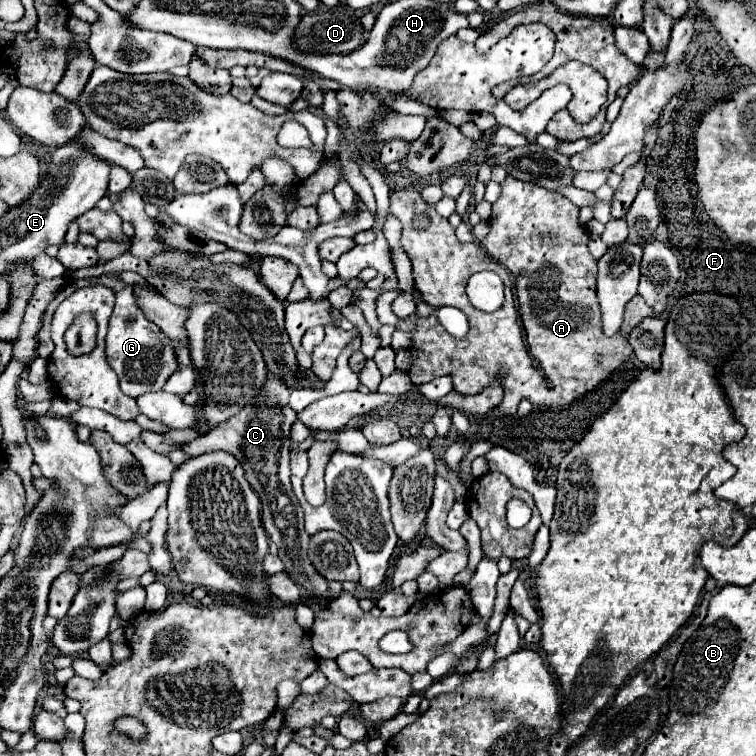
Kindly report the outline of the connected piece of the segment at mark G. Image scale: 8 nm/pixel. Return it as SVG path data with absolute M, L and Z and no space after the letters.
M116 274L100 276L96 280L90 280L88 284L108 286L116 294L116 304L110 316L110 326L108 326L108 336L106 336L106 360L110 368L118 374L122 392L132 398L138 398L140 394L146 394L146 392L158 392L168 380L168 376L178 368L174 350L170 348L168 338L156 324L152 324L142 314L142 310L136 306L132 286L120 282Z

